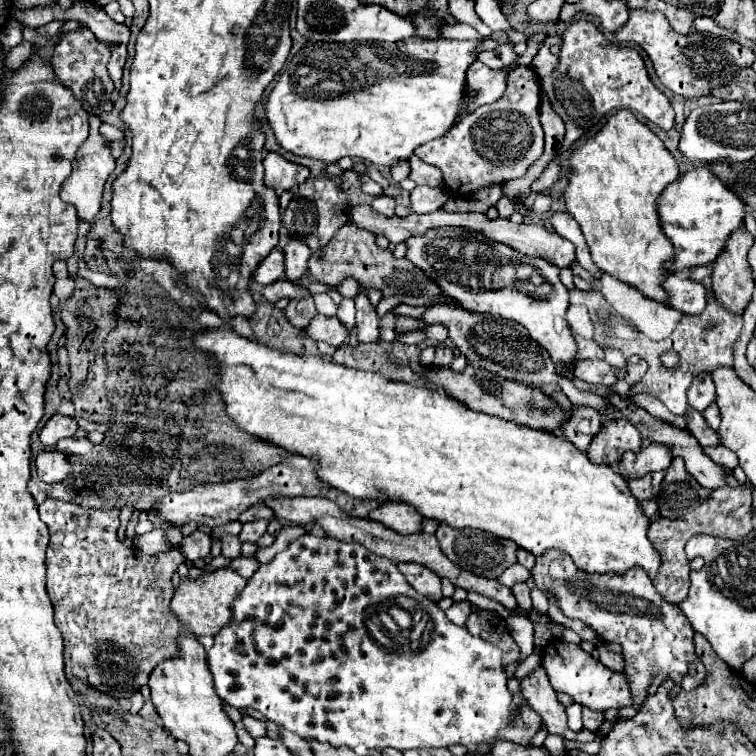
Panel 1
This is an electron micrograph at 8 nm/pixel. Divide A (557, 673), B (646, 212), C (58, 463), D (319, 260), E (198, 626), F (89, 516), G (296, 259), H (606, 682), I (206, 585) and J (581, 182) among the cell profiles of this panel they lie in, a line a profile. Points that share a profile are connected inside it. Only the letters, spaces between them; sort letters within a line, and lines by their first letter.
A H
B J
C
D
E I
F
G

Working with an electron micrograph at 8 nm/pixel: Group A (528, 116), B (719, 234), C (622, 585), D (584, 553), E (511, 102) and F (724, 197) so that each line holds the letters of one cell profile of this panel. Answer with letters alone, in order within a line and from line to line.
A E
B F
C
D

